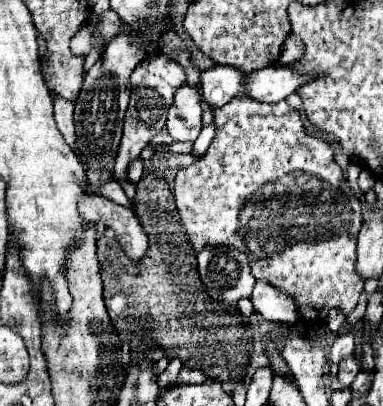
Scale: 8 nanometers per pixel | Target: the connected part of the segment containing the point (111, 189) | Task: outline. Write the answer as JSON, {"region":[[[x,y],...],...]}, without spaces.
{"region":[[[109,180],[100,188],[95,188],[93,185],[87,189],[87,192],[94,195],[102,195],[105,198],[114,201],[126,208],[131,208],[131,201],[126,196],[124,190],[115,180]]]}

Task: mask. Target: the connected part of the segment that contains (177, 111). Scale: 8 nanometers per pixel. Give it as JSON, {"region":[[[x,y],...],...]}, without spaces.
{"region":[[[181,84],[169,108],[166,126],[173,140],[195,140],[201,132],[201,96],[197,86]]]}

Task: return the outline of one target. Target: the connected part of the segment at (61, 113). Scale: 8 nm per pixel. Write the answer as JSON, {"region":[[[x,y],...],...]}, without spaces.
{"region":[[[55,98],[55,120],[71,150],[75,150],[75,126],[73,126],[73,104],[63,98]]]}

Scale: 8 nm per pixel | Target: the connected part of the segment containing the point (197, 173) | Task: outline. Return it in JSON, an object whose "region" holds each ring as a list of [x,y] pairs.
{"region":[[[239,96],[213,112],[217,130],[209,150],[191,166],[179,168],[173,188],[181,224],[187,228],[195,252],[207,244],[245,252],[251,258],[253,276],[291,294],[299,304],[301,318],[315,328],[325,326],[327,314],[333,308],[349,314],[357,306],[365,284],[365,280],[355,276],[361,204],[335,162],[333,146],[317,136],[307,136],[299,110],[287,102],[265,104]]]}

